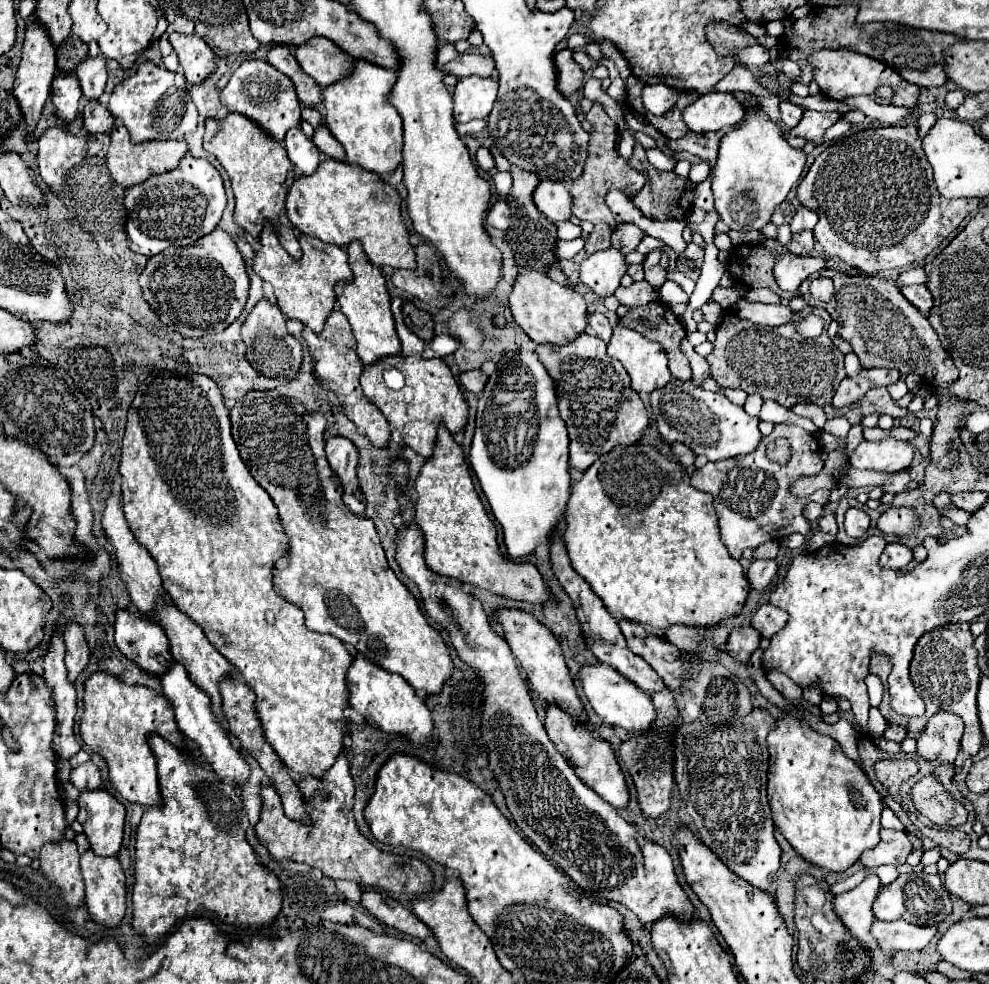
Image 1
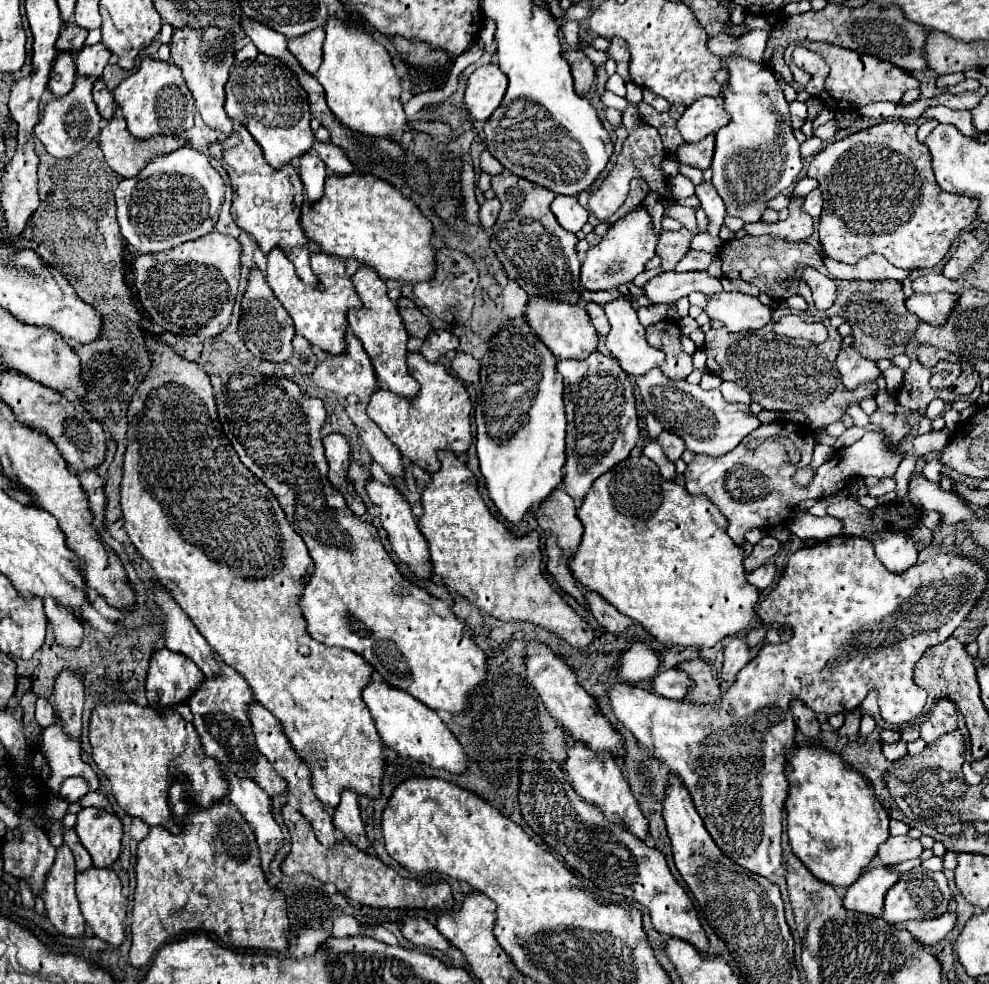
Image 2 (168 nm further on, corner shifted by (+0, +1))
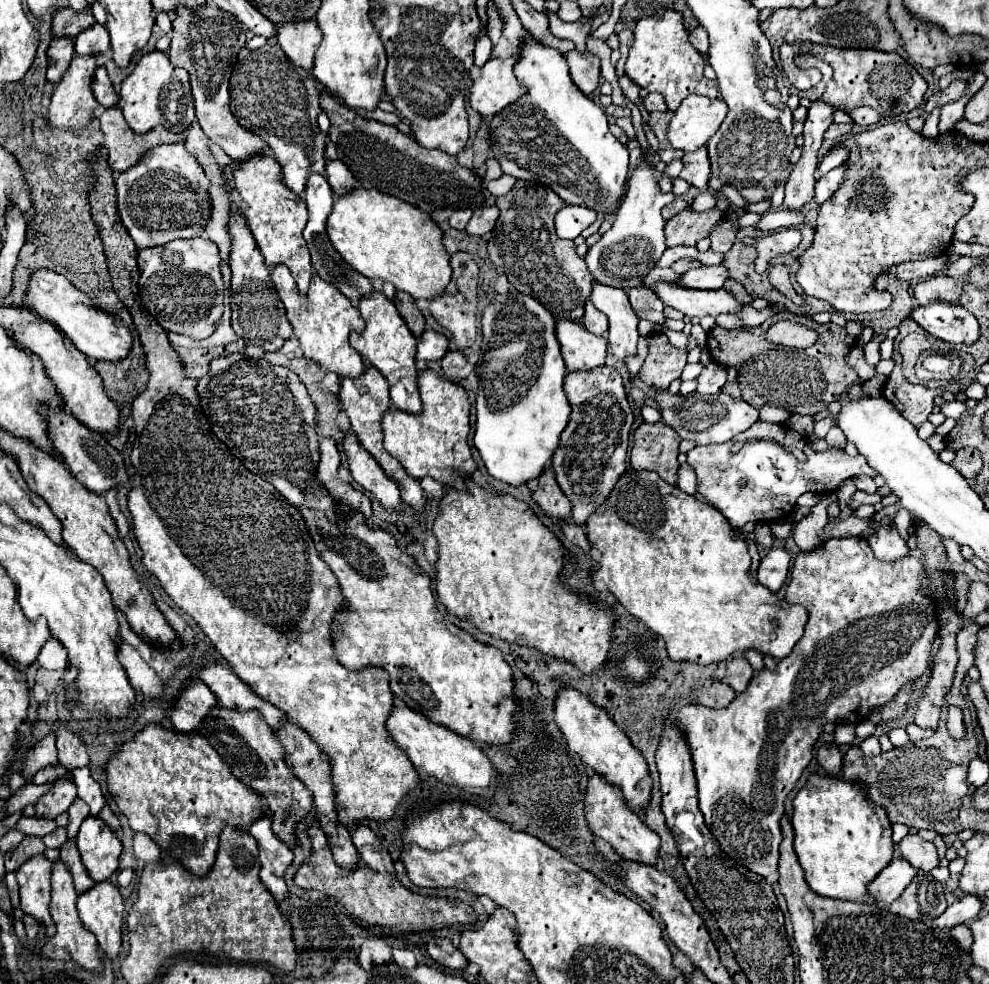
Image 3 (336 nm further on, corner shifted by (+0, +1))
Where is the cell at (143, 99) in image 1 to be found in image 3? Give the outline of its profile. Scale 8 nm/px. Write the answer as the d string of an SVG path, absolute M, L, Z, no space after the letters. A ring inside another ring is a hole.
M151 51L135 63L133 73L121 83L119 107L123 109L127 125L135 133L147 133L157 125L171 129L175 133L181 133L195 121L189 73L185 69L173 67L165 53Z

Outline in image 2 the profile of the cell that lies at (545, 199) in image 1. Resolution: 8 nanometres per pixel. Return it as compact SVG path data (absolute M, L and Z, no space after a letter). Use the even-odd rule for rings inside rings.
M557 195L551 203L551 211L557 217L559 225L571 233L577 233L587 223L587 209L583 209L575 197Z

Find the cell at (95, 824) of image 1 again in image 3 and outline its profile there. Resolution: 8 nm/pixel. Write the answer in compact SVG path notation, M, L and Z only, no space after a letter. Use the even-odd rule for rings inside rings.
M87 817L77 835L77 849L81 863L95 883L107 881L119 867L121 841L107 827L103 819Z

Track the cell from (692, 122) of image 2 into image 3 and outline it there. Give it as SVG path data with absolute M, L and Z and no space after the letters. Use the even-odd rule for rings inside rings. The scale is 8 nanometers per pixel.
M689 95L673 111L673 119L667 127L667 139L673 149L681 149L685 153L697 151L719 129L725 115L727 105L723 99Z

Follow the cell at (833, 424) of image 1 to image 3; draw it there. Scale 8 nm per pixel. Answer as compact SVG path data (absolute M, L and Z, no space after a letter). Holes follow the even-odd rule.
M833 427L829 433L827 433L827 437L825 437L825 441L827 441L827 445L829 447L835 447L835 449L845 449L845 435L843 435L843 431L839 429L839 427Z

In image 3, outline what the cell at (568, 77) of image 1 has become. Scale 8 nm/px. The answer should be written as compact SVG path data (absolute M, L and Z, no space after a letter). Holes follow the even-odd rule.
M569 51L565 55L569 65L569 75L573 83L585 93L591 95L599 87L599 57L591 53Z

